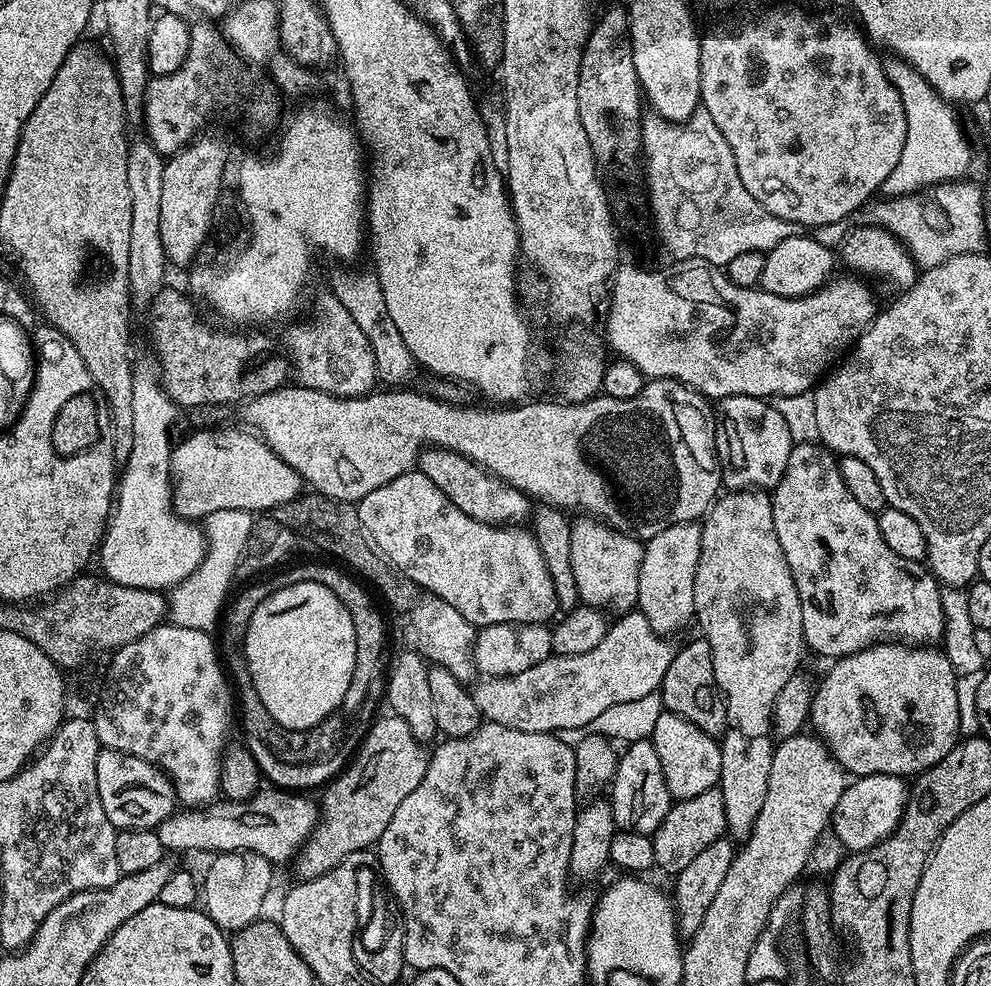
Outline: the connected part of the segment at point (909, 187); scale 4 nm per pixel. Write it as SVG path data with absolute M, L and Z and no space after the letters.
M889 57L883 61L886 78L898 90L902 98L902 110L906 110L906 146L902 146L902 158L898 158L898 166L894 166L890 178L886 178L882 192L885 197L906 196L932 188L943 181L959 181L969 174L968 167L972 164L972 148L968 145L968 136L955 116L953 105L941 99L940 95L910 66L899 57Z

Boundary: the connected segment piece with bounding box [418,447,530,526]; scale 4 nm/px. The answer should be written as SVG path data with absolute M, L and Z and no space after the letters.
M426 448L420 454L418 470L426 474L426 478L430 478L430 482L462 510L462 514L470 514L475 520L497 526L520 526L529 519L529 497L475 464L469 456L445 448Z

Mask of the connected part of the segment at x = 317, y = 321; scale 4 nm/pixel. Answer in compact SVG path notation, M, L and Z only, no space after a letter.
M325 290L320 297L316 300L316 309L312 312L312 317L309 318L305 324L292 324L284 332L284 344L282 340L282 348L286 353L291 367L294 369L294 376L296 376L301 385L306 388L313 388L314 390L322 390L328 392L331 396L367 396L369 392L373 391L377 387L378 379L375 370L374 350L371 349L370 342L367 341L365 334L363 334L361 327L354 322L354 318L350 316L350 312L346 310L345 306L342 306L342 302L336 298L331 291Z

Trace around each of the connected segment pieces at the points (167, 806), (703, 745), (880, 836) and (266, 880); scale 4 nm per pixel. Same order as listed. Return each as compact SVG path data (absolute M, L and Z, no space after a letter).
M101 747L98 754L98 798L106 810L106 818L117 830L135 828L159 829L166 817L177 811L176 788L163 770L142 758L128 756L118 750Z
M665 710L655 723L650 739L662 766L662 778L666 778L666 790L673 801L698 798L698 794L706 794L706 790L719 785L722 750L717 737L698 730L694 722L686 722L686 718Z
M890 774L857 776L845 788L838 806L832 811L830 832L840 839L840 844L849 853L865 852L875 844L882 843L900 824L904 808L908 804L909 785L905 777Z
M252 851L224 852L215 855L202 882L204 910L225 932L237 932L263 915L266 898L272 886L272 862Z

